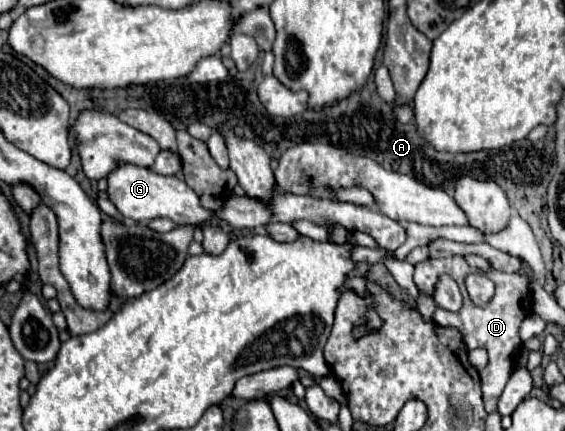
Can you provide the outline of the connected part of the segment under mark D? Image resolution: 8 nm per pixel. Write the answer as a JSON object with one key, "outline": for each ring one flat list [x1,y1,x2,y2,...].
{"outline":[[491,269,491,279,495,281,495,295,489,301,485,309,473,307,469,299,463,299,461,311,445,311,441,307,435,309,433,319,441,327,457,327,463,333,467,349,483,347,489,353,489,363,481,371,481,387,483,387,483,401,485,411,493,413,497,409,497,399,505,387,505,383,511,377,511,371,515,367,515,361,521,353,521,339,519,339,519,325,529,315,529,279,527,273,503,273,497,269]]}

